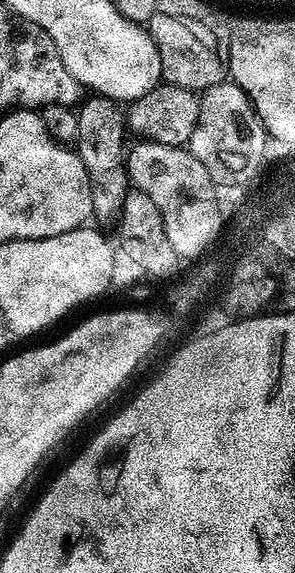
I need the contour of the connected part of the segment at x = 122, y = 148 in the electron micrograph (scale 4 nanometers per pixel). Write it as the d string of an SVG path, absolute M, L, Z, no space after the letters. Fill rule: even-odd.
M93 94L80 105L77 112L79 138L75 145L75 151L81 157L89 174L93 214L98 221L100 219L116 221L121 215L125 195L131 190L127 167L127 143L125 144L127 120L122 109L120 112L117 108L120 108L118 101Z

